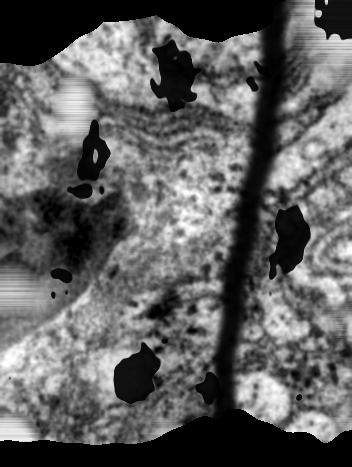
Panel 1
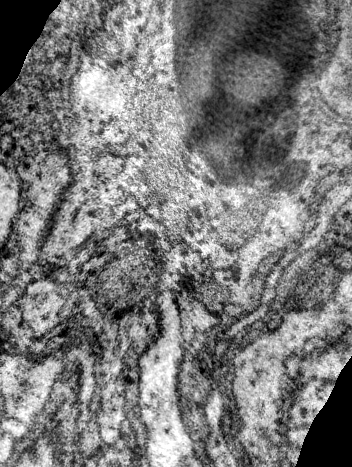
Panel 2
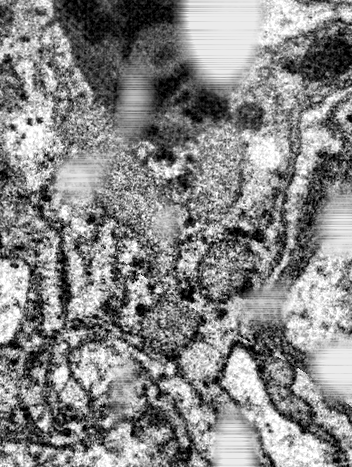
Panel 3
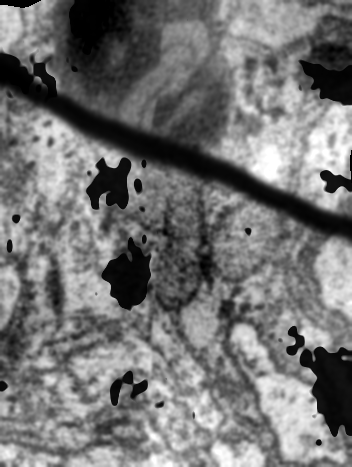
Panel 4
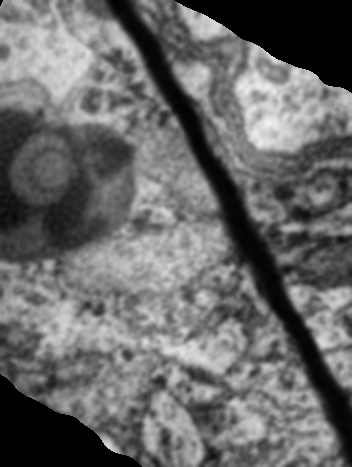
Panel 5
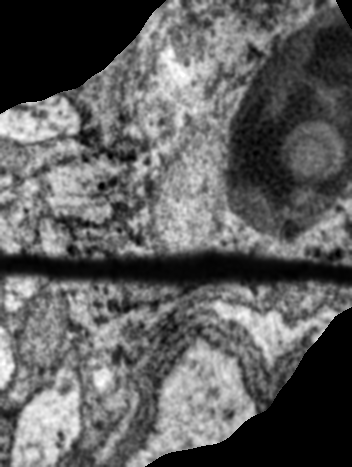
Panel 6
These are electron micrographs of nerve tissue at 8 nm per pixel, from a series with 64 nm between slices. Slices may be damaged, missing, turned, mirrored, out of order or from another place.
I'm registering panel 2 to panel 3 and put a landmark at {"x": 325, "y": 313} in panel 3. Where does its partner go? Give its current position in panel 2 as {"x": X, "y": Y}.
{"x": 273, "y": 383}

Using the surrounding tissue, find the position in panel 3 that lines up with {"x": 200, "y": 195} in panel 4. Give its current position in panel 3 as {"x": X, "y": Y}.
{"x": 178, "y": 227}

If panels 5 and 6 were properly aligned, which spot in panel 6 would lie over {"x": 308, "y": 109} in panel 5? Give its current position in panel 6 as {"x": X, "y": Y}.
{"x": 187, "y": 422}

